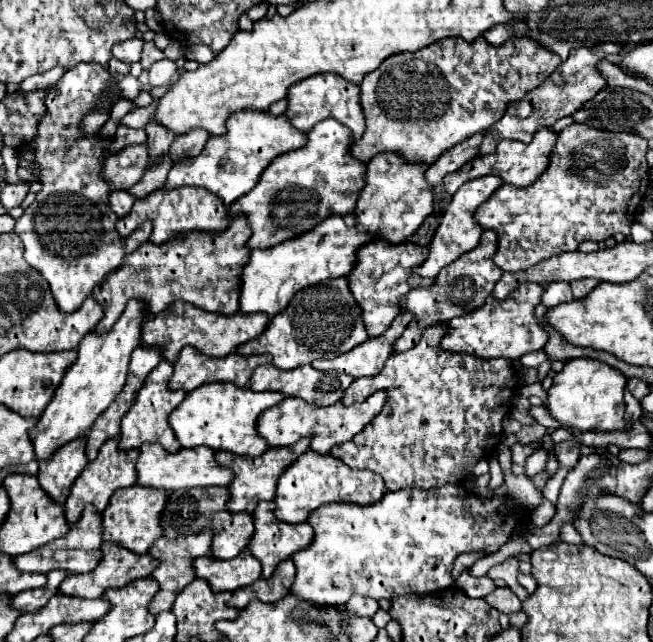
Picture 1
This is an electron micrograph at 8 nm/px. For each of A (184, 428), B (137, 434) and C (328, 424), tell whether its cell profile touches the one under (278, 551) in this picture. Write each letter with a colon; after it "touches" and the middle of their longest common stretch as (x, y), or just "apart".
A: apart
B: apart
C: apart

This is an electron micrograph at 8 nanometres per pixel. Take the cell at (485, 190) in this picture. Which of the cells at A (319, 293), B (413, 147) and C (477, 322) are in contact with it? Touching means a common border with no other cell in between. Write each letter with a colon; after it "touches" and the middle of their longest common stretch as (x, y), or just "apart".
A: apart
B: apart
C: apart

